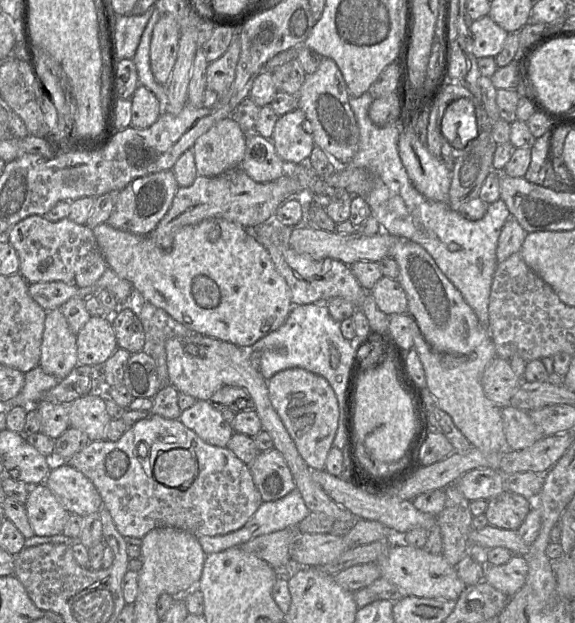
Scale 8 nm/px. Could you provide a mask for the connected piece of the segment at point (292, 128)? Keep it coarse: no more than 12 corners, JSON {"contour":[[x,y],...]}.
{"contour":[[299,108],[280,116],[271,141],[288,166],[315,147]]}

